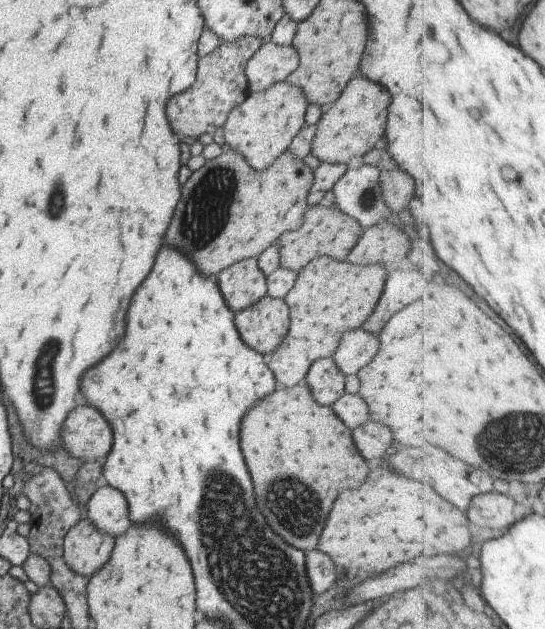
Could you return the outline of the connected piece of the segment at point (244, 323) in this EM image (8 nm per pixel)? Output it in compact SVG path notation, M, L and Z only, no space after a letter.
M263 295L257 303L235 313L235 327L247 347L269 353L281 343L289 323L287 319L287 305L281 299Z

